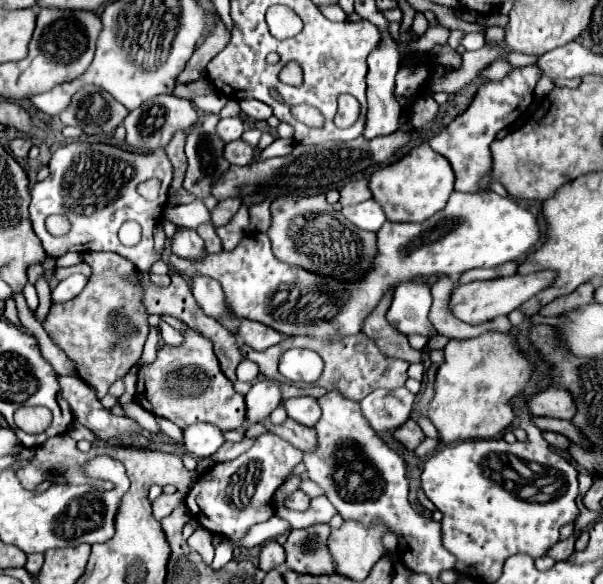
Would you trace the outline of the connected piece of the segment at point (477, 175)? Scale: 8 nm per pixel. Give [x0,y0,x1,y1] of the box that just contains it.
[430,65,542,191]

